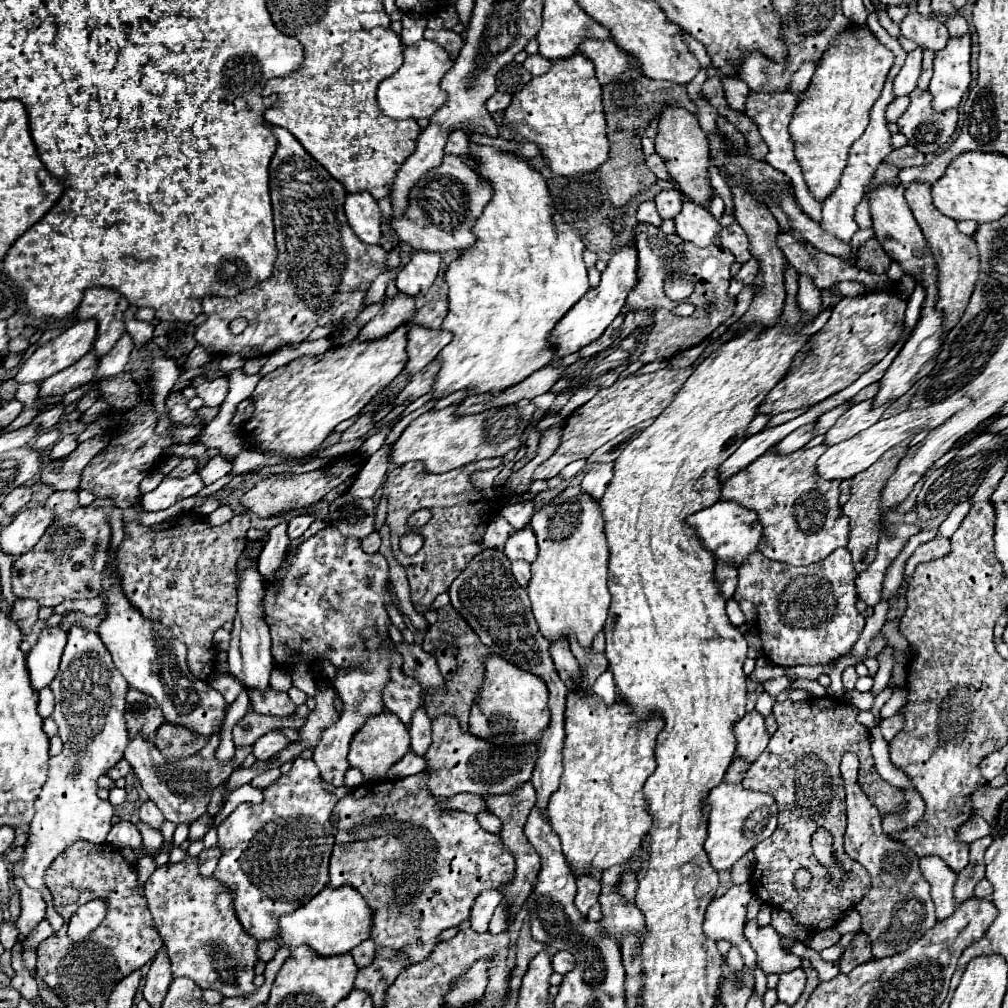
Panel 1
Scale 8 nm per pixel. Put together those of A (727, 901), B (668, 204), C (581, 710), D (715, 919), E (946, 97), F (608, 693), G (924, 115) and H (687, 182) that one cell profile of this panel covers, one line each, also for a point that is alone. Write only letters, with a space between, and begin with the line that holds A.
A D
B
C
E
F
G
H

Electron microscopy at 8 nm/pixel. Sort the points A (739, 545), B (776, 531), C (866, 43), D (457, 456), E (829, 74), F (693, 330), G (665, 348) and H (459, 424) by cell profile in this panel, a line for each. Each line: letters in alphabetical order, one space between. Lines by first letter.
A
B
C E
D H
F G

